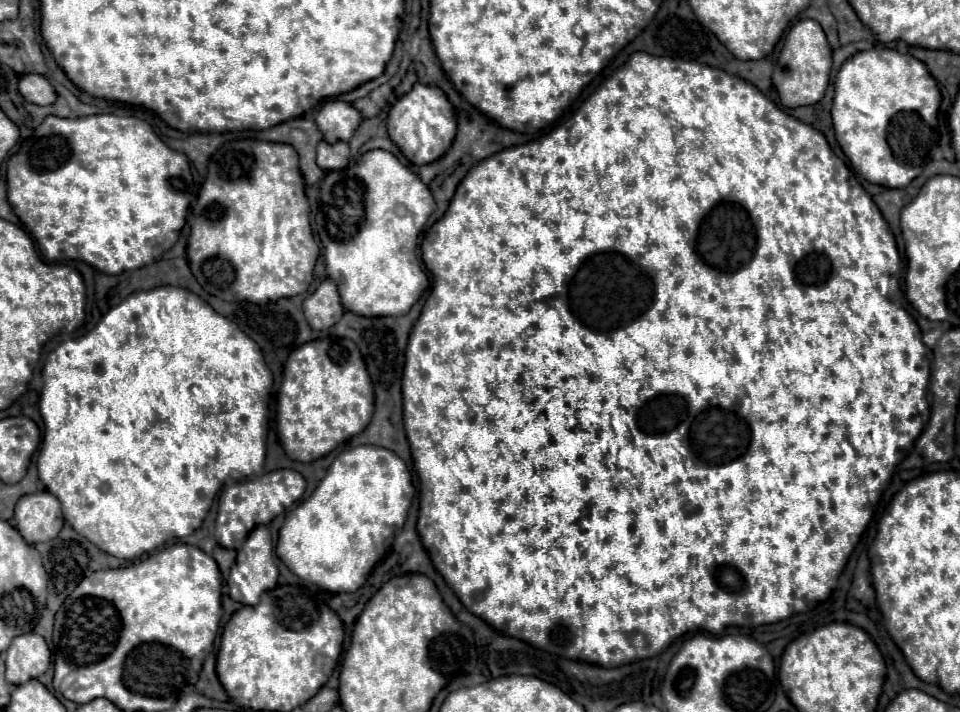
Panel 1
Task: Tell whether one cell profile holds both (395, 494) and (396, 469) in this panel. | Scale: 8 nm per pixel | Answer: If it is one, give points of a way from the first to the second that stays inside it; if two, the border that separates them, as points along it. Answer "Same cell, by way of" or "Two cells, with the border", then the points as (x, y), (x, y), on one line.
Same cell, by way of (396, 482)

